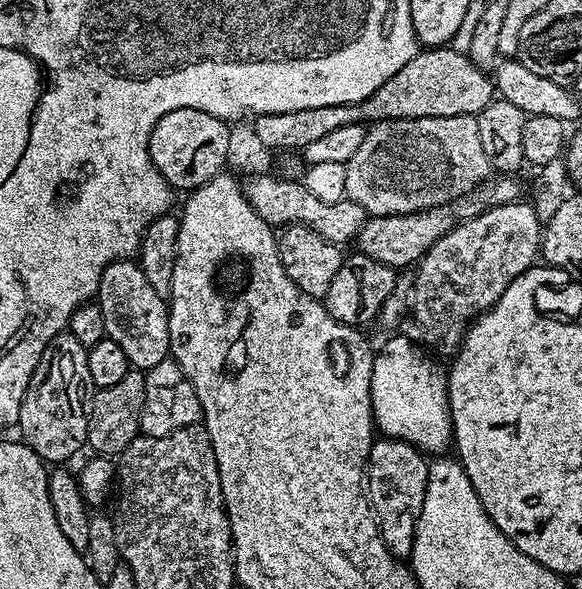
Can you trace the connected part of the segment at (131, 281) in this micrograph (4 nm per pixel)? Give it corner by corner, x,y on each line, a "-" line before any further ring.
121,261
107,267
100,278
98,302
102,317
106,317
107,338
122,345
122,353
126,353
133,368
147,369
169,358
168,305
154,293
139,262

